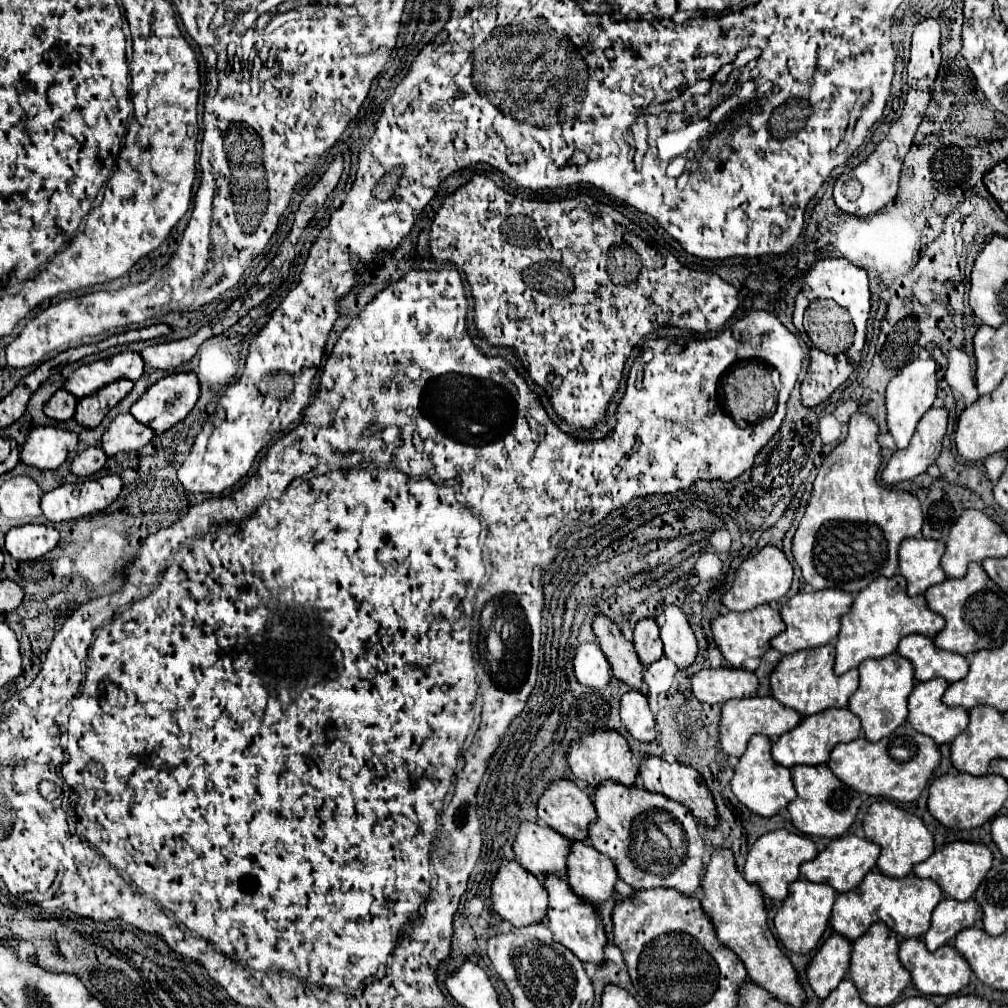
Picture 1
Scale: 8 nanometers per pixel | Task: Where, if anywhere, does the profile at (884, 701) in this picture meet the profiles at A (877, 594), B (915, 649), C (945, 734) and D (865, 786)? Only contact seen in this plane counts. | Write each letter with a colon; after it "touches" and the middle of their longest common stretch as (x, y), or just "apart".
A: touches (874, 658)
B: touches (910, 663)
C: touches (907, 701)
D: touches (881, 737)

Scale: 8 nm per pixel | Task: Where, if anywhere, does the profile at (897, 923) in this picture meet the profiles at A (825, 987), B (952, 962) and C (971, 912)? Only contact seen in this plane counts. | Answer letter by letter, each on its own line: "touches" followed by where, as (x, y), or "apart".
A: touches (843, 936)
B: touches (910, 938)
C: touches (931, 916)

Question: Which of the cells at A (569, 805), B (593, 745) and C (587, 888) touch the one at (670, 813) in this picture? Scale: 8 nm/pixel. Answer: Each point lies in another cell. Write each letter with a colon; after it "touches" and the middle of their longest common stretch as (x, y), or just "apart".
A: touches (594, 818)
B: touches (615, 781)
C: touches (606, 855)

